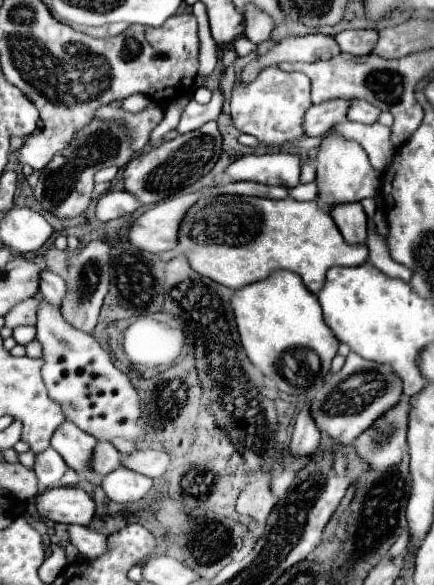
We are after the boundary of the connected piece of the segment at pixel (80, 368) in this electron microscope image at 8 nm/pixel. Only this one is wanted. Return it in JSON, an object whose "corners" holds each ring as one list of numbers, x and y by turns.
{"corners":[[37,293,35,299,39,301,37,339,43,343,43,359,45,359,41,373,43,373,43,381,47,385,49,397,53,397,61,405,67,419,71,419,79,429,87,431,89,435,93,435,99,441,109,441,111,437,125,437,131,441,143,439,145,423,141,421,141,403,139,403,139,395,135,387,131,385,129,377,113,365,111,355,105,349,101,349,101,345,89,333,81,333,69,327,69,323,63,321,57,305,49,303,41,293]]}

